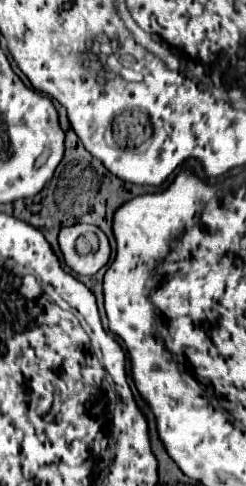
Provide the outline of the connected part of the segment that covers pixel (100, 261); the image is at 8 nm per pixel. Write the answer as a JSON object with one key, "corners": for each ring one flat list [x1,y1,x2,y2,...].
{"corners":[[96,225,64,227,58,235,66,265,78,275,94,275,110,261,110,243,106,233]]}

